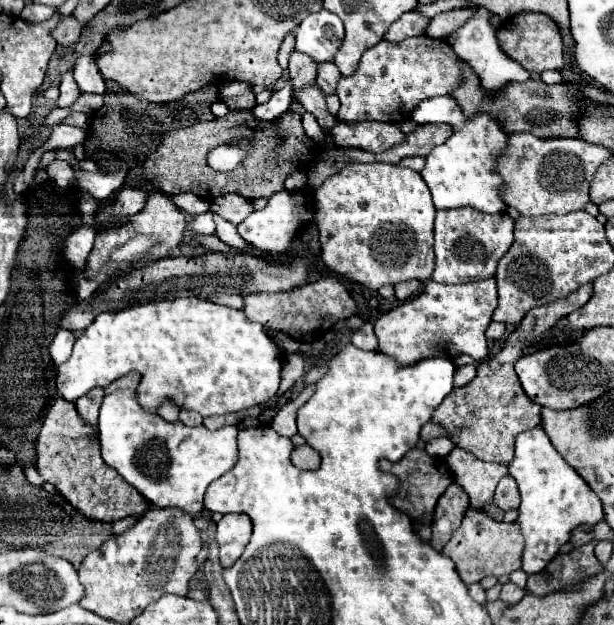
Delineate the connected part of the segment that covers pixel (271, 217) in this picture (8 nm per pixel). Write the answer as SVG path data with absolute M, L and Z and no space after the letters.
M280 192L274 194L272 200L268 200L266 208L252 212L240 226L238 226L238 234L250 242L256 248L262 248L266 252L284 252L292 238L298 234L298 230L306 224L306 220L312 220L314 216L314 206L310 196L306 196L304 192Z

